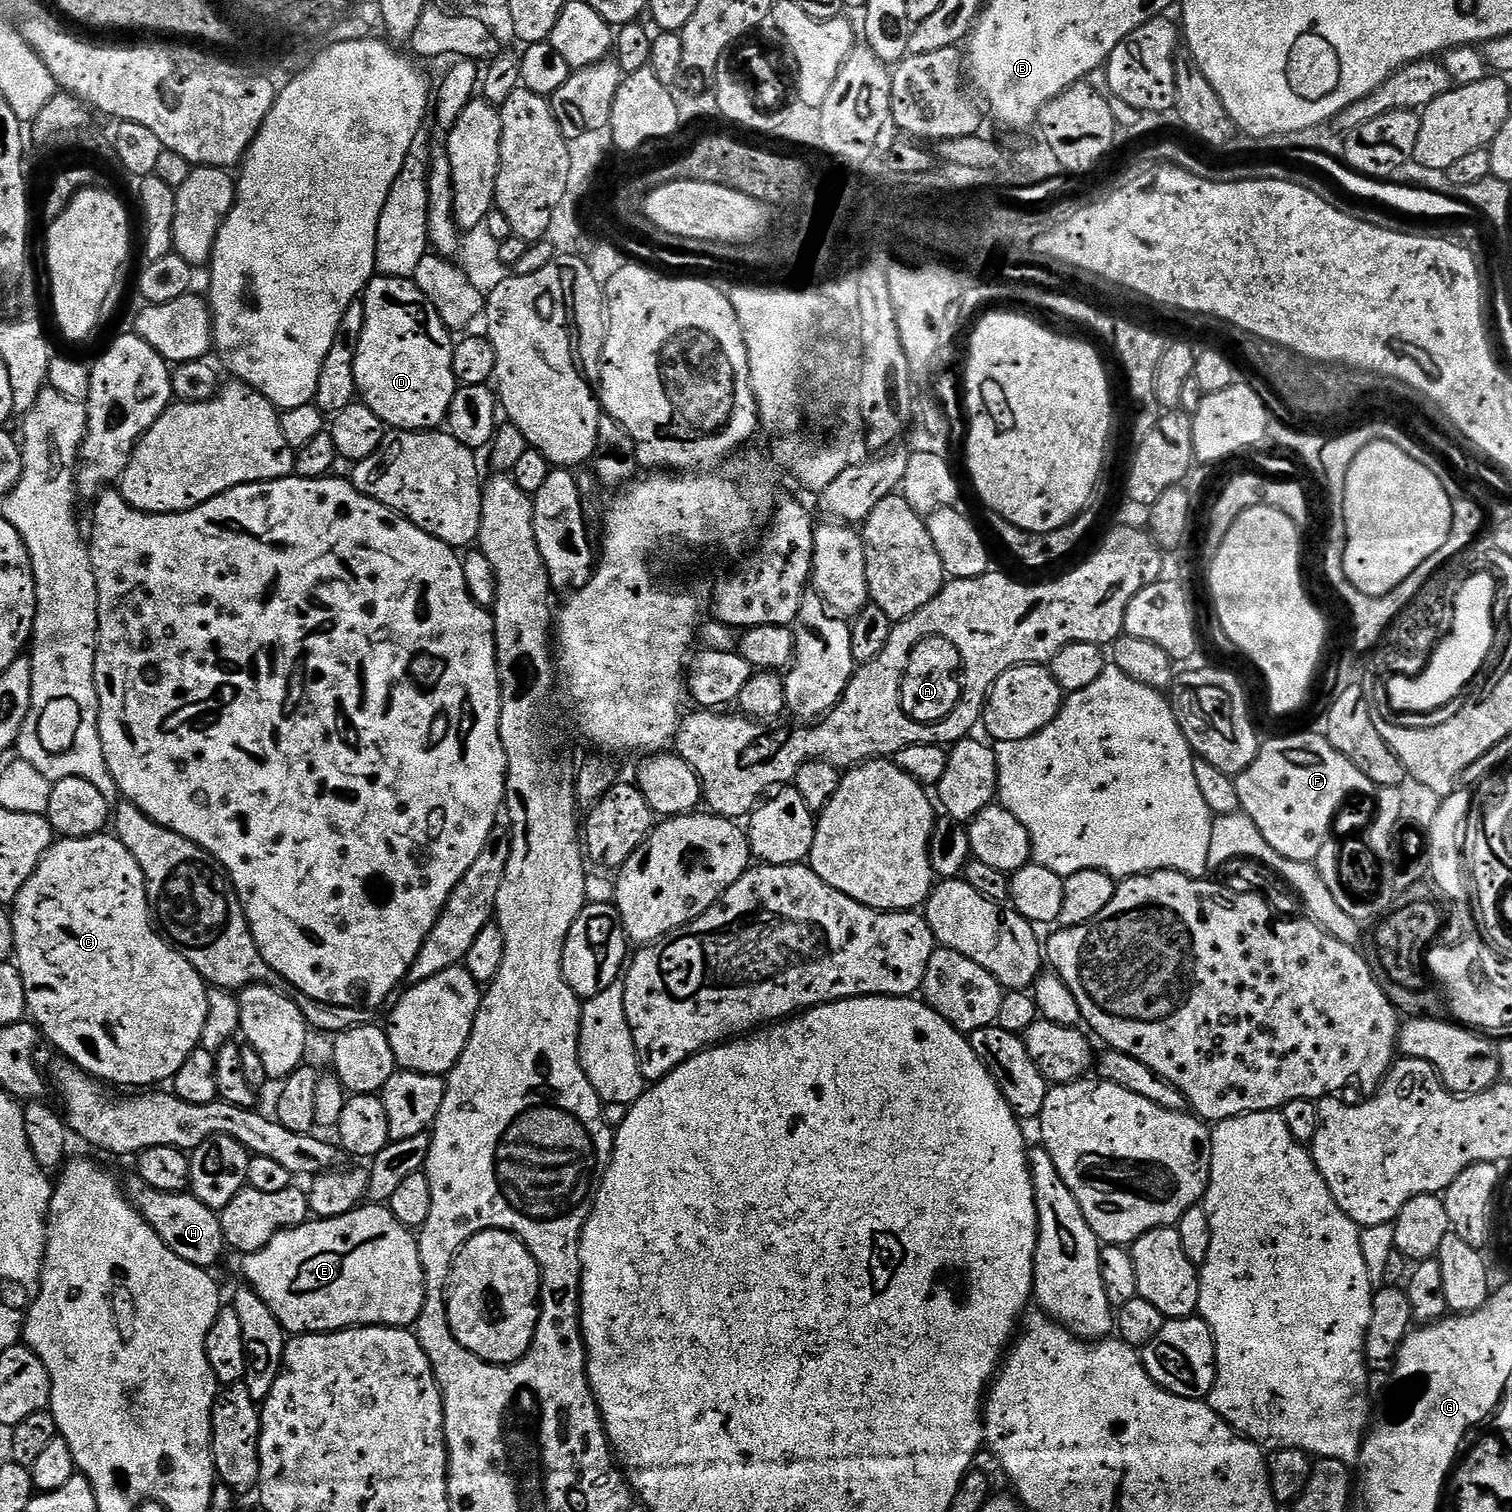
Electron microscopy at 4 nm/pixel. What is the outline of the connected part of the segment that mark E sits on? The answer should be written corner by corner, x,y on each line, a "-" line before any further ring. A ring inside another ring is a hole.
368,1202
338,1218
312,1218
297,1228
279,1232
262,1250
239,1257
240,1272
258,1298
270,1306
285,1333
315,1334
373,1326
411,1329
424,1305
424,1271
416,1242
413,1229
398,1222
391,1207

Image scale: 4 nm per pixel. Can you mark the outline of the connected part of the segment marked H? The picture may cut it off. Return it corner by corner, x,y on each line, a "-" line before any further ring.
129,1175
128,1181
123,1181
122,1187
128,1197
128,1201
140,1212
141,1218
186,1262
190,1262
199,1268
215,1269
220,1255
226,1252
224,1235
222,1234
222,1222
217,1209
203,1204
197,1196
188,1192
159,1192
154,1190
140,1176

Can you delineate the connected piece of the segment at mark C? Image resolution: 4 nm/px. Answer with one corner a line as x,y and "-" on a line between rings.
112,834
87,836
86,838
60,838
48,849
40,864
30,874
26,886
18,894
18,898
10,906
12,918
12,947
14,949
14,963
22,974
22,986
26,986
26,1002
28,1016
31,1023
57,1048
59,1055
65,1060
79,1066
90,1076
95,1076
101,1082
112,1084
148,1084
144,1086
160,1086
163,1080
171,1081
178,1074
179,1068
192,1051
201,1047
203,1026
207,1016
207,990
209,985
176,952
175,947
169,944
154,927
152,913
148,906
148,891
146,881
134,854
122,846
122,842

